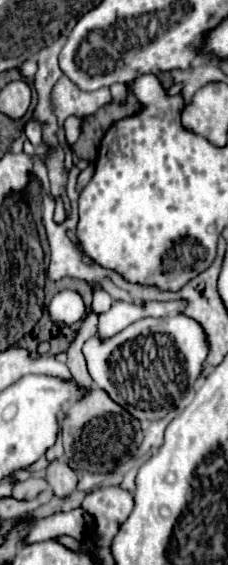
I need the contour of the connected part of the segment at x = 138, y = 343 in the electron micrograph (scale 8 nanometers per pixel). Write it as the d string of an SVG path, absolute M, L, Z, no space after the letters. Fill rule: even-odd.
M184 316L144 318L124 328L114 340L98 344L98 338L84 342L82 352L88 362L90 376L108 396L122 404L138 420L158 420L174 406L180 406L184 394L202 374L202 364L208 356L208 340L204 328Z

